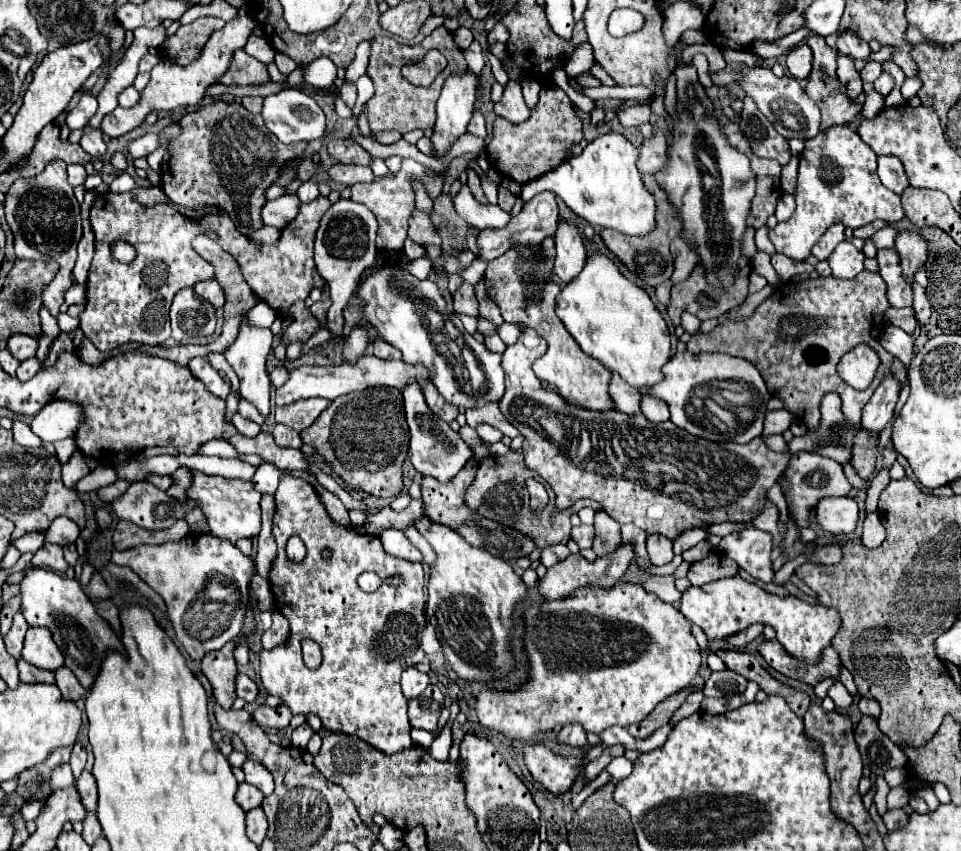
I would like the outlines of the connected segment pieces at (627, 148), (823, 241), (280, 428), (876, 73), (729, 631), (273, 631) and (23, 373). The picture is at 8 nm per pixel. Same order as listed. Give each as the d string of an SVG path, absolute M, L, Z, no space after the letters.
M609 132L583 148L581 156L565 160L549 174L521 188L523 202L543 190L555 192L577 216L585 218L595 228L611 228L625 236L645 236L655 226L655 198L643 184L637 170L639 150L621 134Z
M839 222L837 224L833 224L833 226L829 226L829 230L825 230L825 234L817 240L817 244L813 246L813 250L811 250L811 254L813 256L817 256L819 260L827 260L829 258L829 254L833 252L833 248L839 244L839 242L843 242L845 240L845 226L841 226Z
M283 424L275 426L273 436L275 436L275 444L283 446L283 448L297 448L297 446L303 444L301 436L295 430L291 430L289 426L283 426Z
M869 60L861 70L859 70L859 74L861 74L861 80L863 82L875 82L879 76L881 76L881 64L879 62L873 62L873 60Z
M739 574L709 582L699 588L687 588L679 602L679 610L687 620L695 622L709 640L725 640L751 624L773 626L777 632L777 640L783 644L783 648L791 656L807 662L817 660L817 656L823 652L823 648L831 644L831 638L841 626L841 618L835 610L827 606L811 606L793 596L779 598L777 594L765 592L757 584L743 580Z
M275 610L273 612L273 626L263 634L263 648L271 650L273 646L283 644L287 636L289 636L289 622L279 610Z
M29 358L29 360L25 360L25 362L21 362L19 364L19 368L17 368L17 378L19 380L31 380L37 372L39 372L39 360L37 358Z

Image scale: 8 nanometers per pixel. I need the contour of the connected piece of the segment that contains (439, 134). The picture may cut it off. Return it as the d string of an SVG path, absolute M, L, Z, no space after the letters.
M465 72L463 76L451 76L445 80L445 86L441 90L441 96L437 100L437 122L433 128L433 136L431 136L431 144L433 144L433 158L443 160L447 156L447 152L451 150L453 142L463 136L467 132L467 124L473 116L473 104L477 98L477 76L471 72Z

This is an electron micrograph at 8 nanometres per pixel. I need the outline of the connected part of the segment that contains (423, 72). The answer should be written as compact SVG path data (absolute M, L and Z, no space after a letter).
M429 50L429 56L423 58L421 64L407 64L405 78L415 86L429 86L447 66L445 56L439 50Z

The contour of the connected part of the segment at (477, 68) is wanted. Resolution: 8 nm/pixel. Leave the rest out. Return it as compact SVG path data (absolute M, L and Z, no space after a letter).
M474 39L472 44L462 52L467 62L468 69L471 72L479 75L485 64L485 60L483 59L484 56L483 56L482 48L479 42Z

